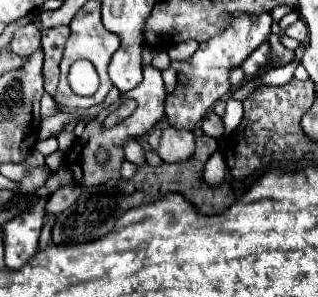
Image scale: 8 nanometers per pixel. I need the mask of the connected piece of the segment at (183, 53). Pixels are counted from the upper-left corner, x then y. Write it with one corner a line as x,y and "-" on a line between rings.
187,39
187,41
181,41
181,43
173,45
173,47
169,47
169,49
167,49
167,53
169,53
169,57
171,57
171,59
187,59
189,55
193,55
193,51
195,51
197,47
199,47
199,43
197,43
197,41

